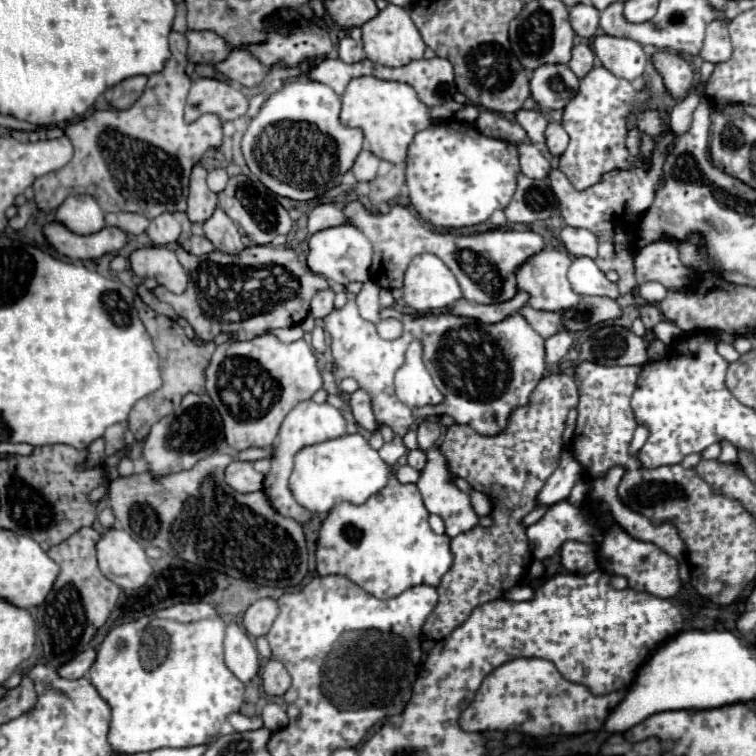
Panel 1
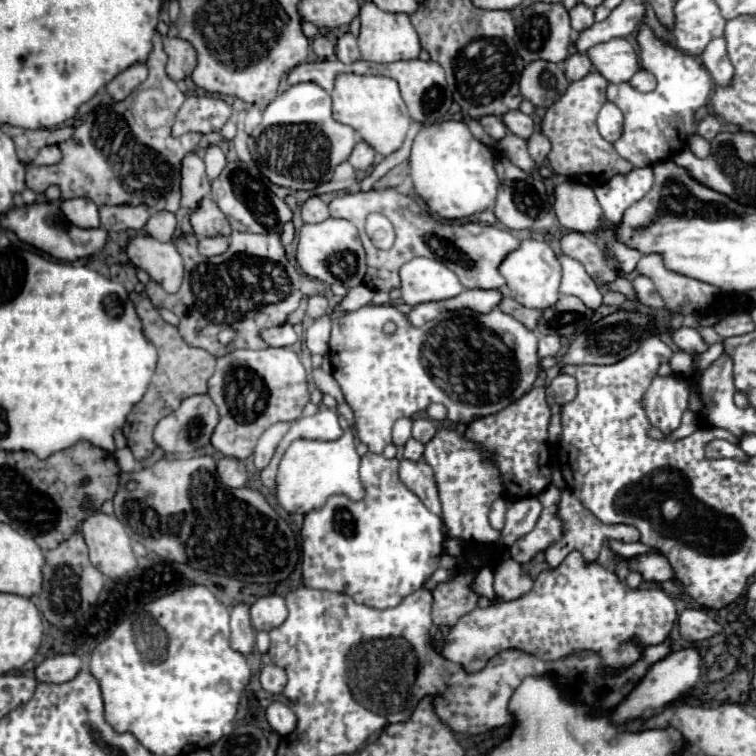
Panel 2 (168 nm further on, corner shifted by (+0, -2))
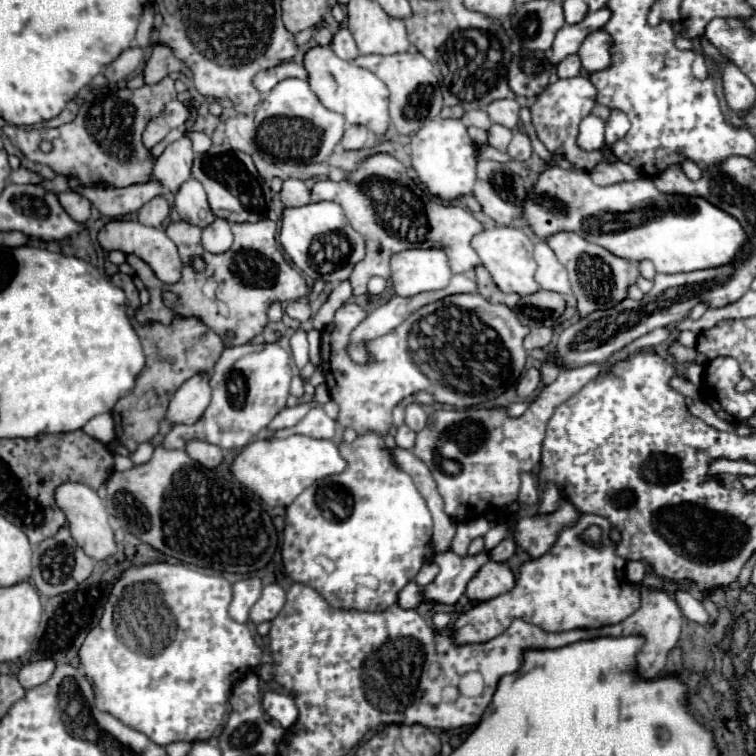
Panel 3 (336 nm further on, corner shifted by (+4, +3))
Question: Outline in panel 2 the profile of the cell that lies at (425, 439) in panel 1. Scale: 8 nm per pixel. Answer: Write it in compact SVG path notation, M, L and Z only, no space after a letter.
M415 419L413 421L413 439L417 439L419 443L429 443L429 439L433 439L433 435L437 433L435 425L431 419Z

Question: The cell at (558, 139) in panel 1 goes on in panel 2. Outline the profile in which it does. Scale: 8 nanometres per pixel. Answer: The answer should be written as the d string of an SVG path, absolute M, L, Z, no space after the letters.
M535 131L535 133L529 137L527 145L529 145L529 153L531 153L533 161L537 163L537 167L541 167L541 165L545 163L545 159L547 159L549 151L551 151L549 139L545 139L545 135L541 135L541 131Z

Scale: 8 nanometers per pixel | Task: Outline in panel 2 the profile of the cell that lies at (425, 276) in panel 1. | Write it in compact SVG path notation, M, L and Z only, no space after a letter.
M415 257L401 267L399 275L401 299L411 307L431 301L453 299L463 291L457 275L435 259Z

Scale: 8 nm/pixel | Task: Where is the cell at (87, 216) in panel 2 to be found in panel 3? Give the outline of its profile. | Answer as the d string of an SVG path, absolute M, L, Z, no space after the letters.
M61 192L59 194L59 202L65 208L65 212L79 224L87 222L91 216L91 202L87 198L83 198L77 192Z

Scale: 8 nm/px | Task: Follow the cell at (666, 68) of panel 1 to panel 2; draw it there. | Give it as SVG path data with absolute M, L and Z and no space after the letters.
M641 25L637 39L641 45L641 55L639 55L641 65L645 71L657 77L657 89L653 93L637 93L629 83L617 83L607 87L607 99L615 103L625 117L623 135L619 141L613 143L613 147L623 159L631 161L635 167L653 165L681 151L681 147L685 145L685 139L691 133L699 133L701 137L711 141L721 131L739 129L735 125L723 125L721 119L715 115L707 115L699 125L695 123L693 115L699 107L709 103L709 93L713 87L711 75L707 73L705 67L701 67L701 63L695 57L657 39L653 31L645 25Z

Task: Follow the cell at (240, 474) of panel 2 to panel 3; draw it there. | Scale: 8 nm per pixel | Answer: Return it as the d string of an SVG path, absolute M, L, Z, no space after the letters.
M189 440L189 442L185 444L185 452L187 452L193 460L201 462L205 468L215 468L215 466L219 466L219 464L223 462L223 452L221 452L221 448L209 444L209 442Z

